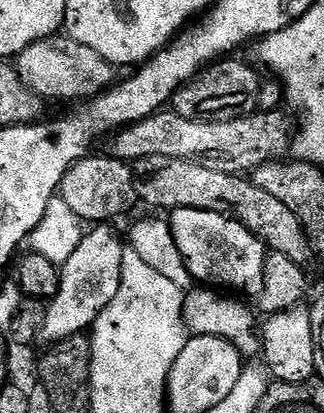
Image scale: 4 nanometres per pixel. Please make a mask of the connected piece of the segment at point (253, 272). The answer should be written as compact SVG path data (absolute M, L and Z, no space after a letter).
M178 209L171 214L170 224L174 243L178 243L178 251L197 282L259 294L266 246L242 222L210 209Z

